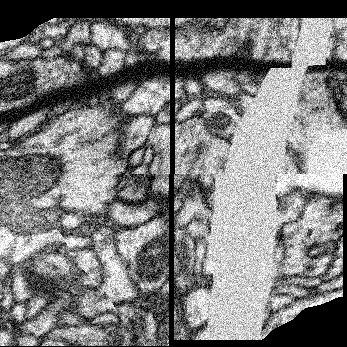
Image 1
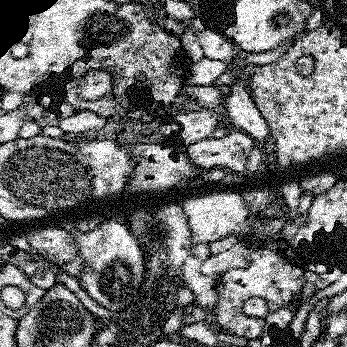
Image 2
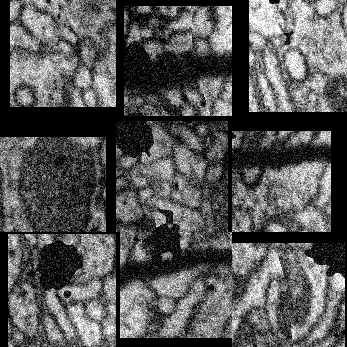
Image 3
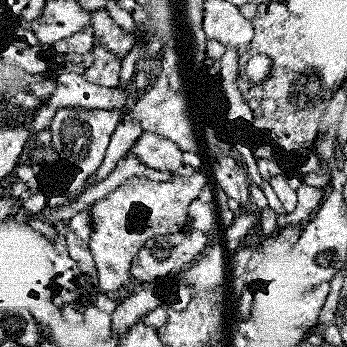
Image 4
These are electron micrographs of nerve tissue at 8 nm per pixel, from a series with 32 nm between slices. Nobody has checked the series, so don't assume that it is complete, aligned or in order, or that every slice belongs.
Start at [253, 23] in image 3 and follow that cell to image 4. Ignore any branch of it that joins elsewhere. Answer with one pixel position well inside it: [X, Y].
[222, 22]

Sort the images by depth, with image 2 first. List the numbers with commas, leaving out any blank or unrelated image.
2, 1, 4, 3

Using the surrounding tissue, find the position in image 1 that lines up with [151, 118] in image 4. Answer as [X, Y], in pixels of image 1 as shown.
[104, 198]

